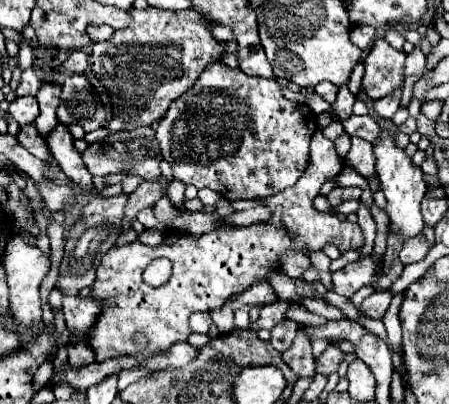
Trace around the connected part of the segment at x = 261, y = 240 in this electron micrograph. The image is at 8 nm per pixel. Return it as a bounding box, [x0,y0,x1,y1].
[92,131,364,361]

